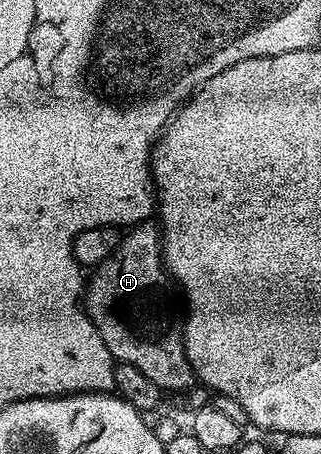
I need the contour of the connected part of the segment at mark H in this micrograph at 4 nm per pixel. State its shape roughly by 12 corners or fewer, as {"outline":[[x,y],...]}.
{"outline":[[139,222],[89,275],[115,363],[163,392],[196,377],[162,231]]}

